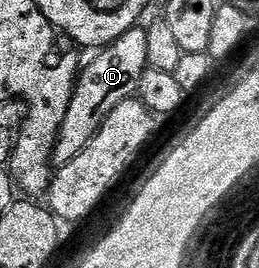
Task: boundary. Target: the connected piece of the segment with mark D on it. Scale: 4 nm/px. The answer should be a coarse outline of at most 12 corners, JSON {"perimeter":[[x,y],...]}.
{"perimeter":[[146,30],[87,60],[52,150],[70,165],[149,68]]}

